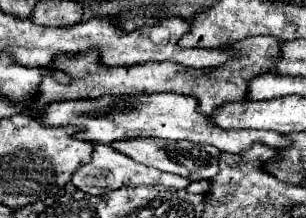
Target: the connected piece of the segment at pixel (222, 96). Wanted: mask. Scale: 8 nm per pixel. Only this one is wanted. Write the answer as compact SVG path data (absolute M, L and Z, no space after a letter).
M248 37L238 41L232 47L226 47L234 53L230 61L214 69L188 69L176 63L144 63L136 67L104 67L98 61L96 51L80 53L76 57L66 57L64 61L56 61L52 65L54 71L64 71L72 77L68 85L60 85L52 77L44 77L40 85L40 93L36 95L36 103L46 105L48 101L62 101L62 99L98 99L104 95L142 95L142 93L180 93L190 95L200 101L198 109L204 115L212 115L214 109L226 103L244 101L248 95L250 79L276 71L276 59L280 57L280 41L276 37Z

